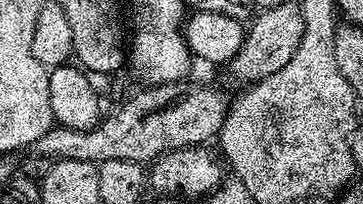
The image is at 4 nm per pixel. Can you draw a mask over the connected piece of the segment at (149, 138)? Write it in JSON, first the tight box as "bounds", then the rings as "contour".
{"bounds":[35,83,230,163],"contour":[[[165,83],[147,87],[134,94],[117,113],[105,116],[93,129],[54,127],[36,141],[35,156],[46,157],[51,162],[82,159],[99,163],[106,159],[126,159],[151,163],[164,153],[204,145],[219,134],[228,114],[230,97],[212,85],[188,84]]]}

